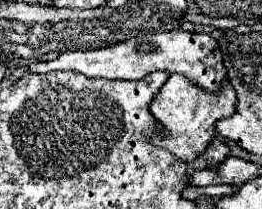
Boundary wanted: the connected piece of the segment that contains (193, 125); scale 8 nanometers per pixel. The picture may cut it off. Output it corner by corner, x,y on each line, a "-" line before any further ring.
172,75
154,101
150,103
150,113
156,119
156,123
164,129
164,137
154,137
156,147
164,147
170,151
178,161
190,163
194,161
214,139
216,135
216,123
222,117
230,117
234,113
236,105
236,91
232,85
224,85
222,93
214,97
212,93
202,93
202,89
194,87
186,77
182,75

